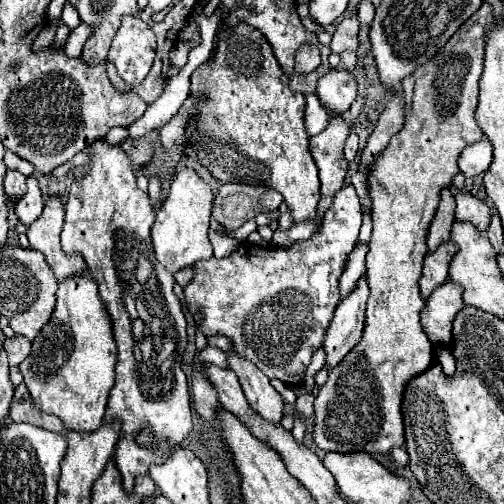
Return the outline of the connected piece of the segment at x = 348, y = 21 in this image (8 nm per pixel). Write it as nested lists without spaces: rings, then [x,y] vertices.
[[[342,18],[336,24],[336,30],[332,34],[332,44],[330,50],[334,54],[342,54],[344,50],[356,50],[358,48],[358,18]]]

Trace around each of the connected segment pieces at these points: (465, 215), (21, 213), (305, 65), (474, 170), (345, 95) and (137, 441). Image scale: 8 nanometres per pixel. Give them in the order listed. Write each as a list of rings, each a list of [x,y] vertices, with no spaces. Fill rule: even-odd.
[[[464,190],[456,192],[454,198],[456,198],[456,220],[468,220],[480,232],[486,232],[486,228],[490,226],[490,220],[492,220],[492,208]]]
[[[28,176],[28,192],[16,202],[14,212],[22,224],[30,226],[40,216],[42,208],[44,208],[44,200],[38,188],[38,180],[34,176]]]
[[[303,44],[295,56],[294,73],[308,74],[314,71],[321,63],[320,52],[316,46]]]
[[[482,138],[478,144],[472,144],[464,148],[464,152],[458,158],[458,168],[468,176],[478,176],[488,170],[492,162],[492,144],[488,138]]]
[[[330,70],[318,80],[316,96],[320,104],[336,116],[344,114],[356,100],[356,78],[346,70]]]
[[[98,140],[90,146],[92,158],[84,168],[80,180],[76,180],[68,190],[66,216],[62,228],[62,250],[72,254],[82,254],[92,274],[92,280],[98,284],[98,292],[104,308],[112,320],[112,332],[118,346],[118,364],[116,364],[116,384],[110,390],[110,400],[106,406],[104,422],[122,422],[126,432],[138,432],[138,438],[120,438],[114,450],[114,462],[122,476],[124,490],[130,494],[136,486],[136,478],[148,474],[152,464],[164,464],[172,450],[184,444],[192,430],[192,408],[190,394],[186,384],[186,374],[182,372],[182,356],[186,350],[186,318],[182,314],[180,300],[174,294],[174,278],[166,268],[156,260],[150,228],[154,224],[154,208],[146,192],[136,184],[128,156],[118,146],[108,146]]]

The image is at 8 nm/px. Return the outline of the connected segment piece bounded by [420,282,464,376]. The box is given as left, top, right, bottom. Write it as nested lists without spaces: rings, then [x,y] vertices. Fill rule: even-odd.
[[[446,282],[432,292],[424,310],[420,312],[422,330],[434,344],[436,360],[446,376],[456,372],[456,360],[452,356],[452,320],[462,308],[464,302],[460,286]]]

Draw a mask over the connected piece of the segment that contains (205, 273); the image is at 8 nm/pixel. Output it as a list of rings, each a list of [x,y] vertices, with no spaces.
[[[346,184],[336,192],[334,204],[324,214],[320,230],[308,240],[294,242],[288,248],[278,246],[254,246],[242,242],[226,258],[208,258],[194,264],[194,276],[190,284],[184,288],[184,300],[192,316],[202,314],[202,322],[198,330],[204,336],[226,336],[230,338],[236,352],[242,358],[256,364],[268,378],[278,378],[288,386],[302,386],[306,368],[310,364],[312,354],[322,346],[328,324],[334,316],[334,310],[340,302],[338,294],[338,278],[344,272],[346,256],[354,250],[356,238],[362,226],[360,200],[352,184]]]

